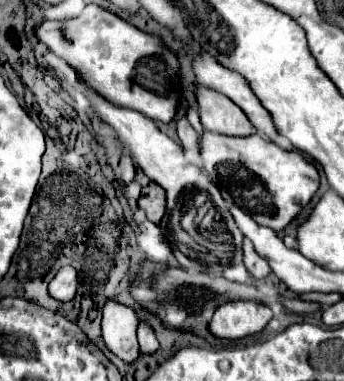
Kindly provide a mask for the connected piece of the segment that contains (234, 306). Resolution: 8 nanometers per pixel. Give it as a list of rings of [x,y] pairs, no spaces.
[[[232,301],[220,305],[208,325],[210,333],[218,339],[244,339],[258,335],[272,319],[272,311],[266,305],[252,301]]]

